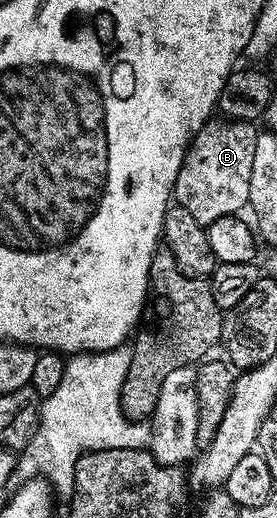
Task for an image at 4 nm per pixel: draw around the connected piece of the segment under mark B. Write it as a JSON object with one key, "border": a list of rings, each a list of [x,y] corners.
{"border":[[[212,118],[191,140],[183,159],[173,200],[189,210],[201,225],[242,213],[249,204],[249,177],[253,174],[253,150],[257,146],[257,128],[245,120]]]}

